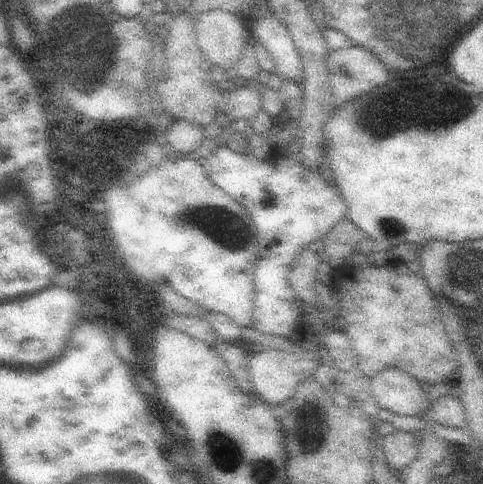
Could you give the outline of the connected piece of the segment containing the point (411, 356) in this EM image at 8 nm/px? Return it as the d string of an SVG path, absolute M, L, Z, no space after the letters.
M389 260L382 266L367 262L364 268L354 266L351 262L332 271L331 285L338 295L342 318L341 329L346 333L352 348L359 358L357 369L359 382L370 382L380 370L398 368L408 372L420 382L440 385L460 373L458 353L447 330L440 322L440 312L432 291L421 273L415 273L401 261Z

